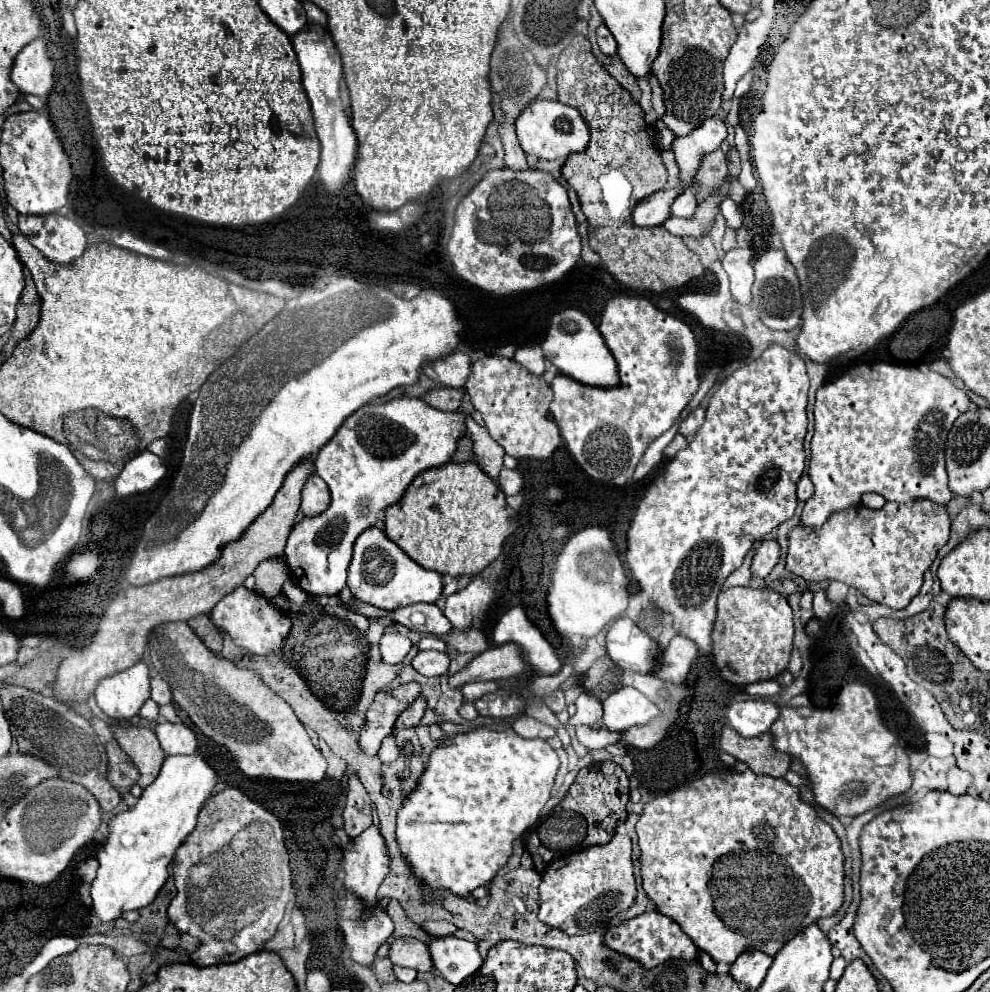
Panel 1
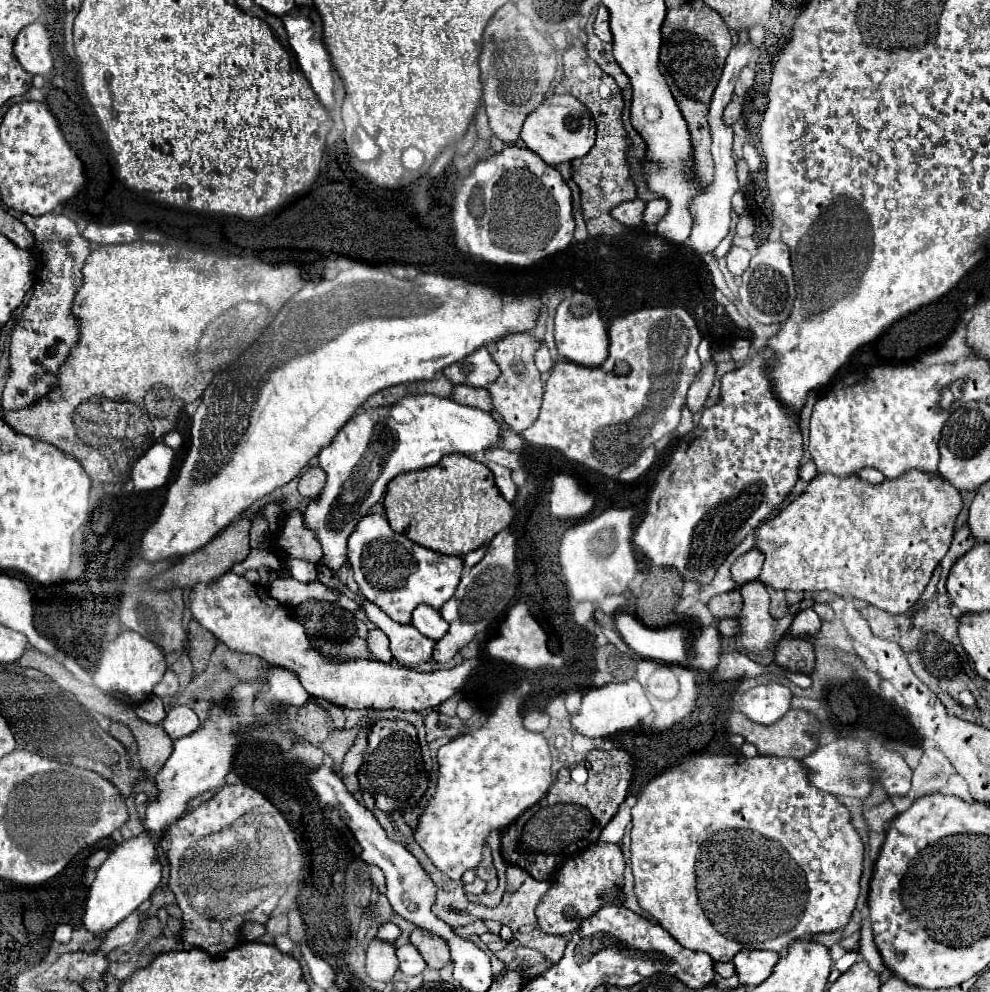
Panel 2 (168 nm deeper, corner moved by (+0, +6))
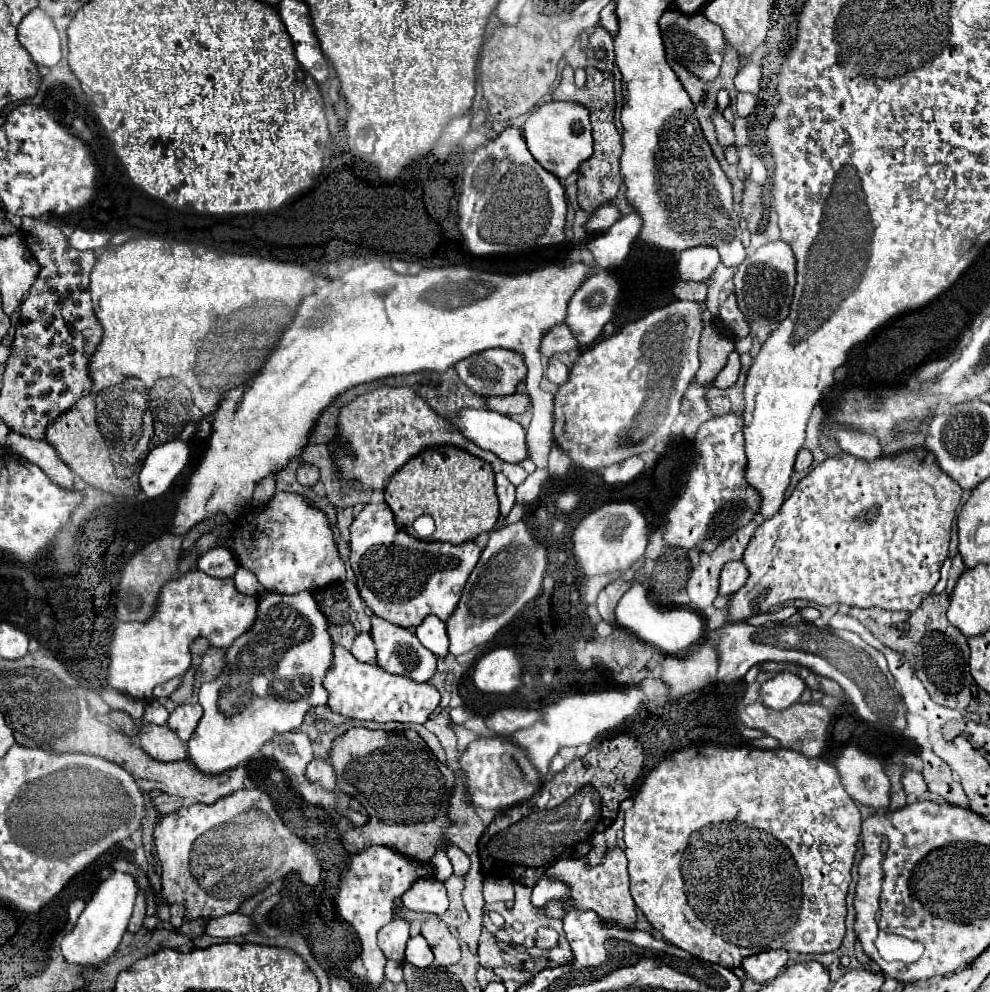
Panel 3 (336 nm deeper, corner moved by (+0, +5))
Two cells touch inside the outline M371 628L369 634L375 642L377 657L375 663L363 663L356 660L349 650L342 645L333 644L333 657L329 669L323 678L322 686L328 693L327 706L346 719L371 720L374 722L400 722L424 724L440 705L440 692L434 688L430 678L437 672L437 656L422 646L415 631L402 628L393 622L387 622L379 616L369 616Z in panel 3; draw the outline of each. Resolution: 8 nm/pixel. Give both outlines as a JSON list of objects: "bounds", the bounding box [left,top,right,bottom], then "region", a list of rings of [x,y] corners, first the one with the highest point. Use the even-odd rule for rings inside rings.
[{"bounds":[369,616,437,682],"region":[[[369,616],[371,628],[369,634],[377,649],[377,663],[386,673],[412,678],[416,682],[427,682],[437,672],[437,656],[422,646],[415,631],[402,628],[393,622],[387,622],[379,616]]]},{"bounds":[322,644,440,724],"region":[[[333,644],[333,657],[323,678],[322,686],[328,693],[327,706],[346,719],[374,722],[424,724],[440,705],[440,692],[430,682],[416,682],[412,678],[386,673],[377,663],[356,660],[342,645]]]}]

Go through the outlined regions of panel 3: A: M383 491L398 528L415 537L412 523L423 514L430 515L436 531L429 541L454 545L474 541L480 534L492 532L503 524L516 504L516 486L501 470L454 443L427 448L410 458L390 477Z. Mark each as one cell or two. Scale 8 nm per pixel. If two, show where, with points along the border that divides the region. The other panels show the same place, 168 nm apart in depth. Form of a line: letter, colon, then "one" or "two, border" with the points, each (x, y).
A: two, border (496, 469), (494, 471), (494, 488), (498, 498), (499, 523)

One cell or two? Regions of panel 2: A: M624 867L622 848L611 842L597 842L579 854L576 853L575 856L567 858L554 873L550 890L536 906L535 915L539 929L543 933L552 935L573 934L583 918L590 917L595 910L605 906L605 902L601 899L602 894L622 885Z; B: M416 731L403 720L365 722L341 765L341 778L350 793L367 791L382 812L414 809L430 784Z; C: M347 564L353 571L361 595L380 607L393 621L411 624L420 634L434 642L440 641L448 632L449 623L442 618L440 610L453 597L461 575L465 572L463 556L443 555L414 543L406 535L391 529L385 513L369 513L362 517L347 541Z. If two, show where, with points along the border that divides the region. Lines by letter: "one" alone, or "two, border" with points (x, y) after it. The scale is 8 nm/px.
A: one
B: two, border (374, 721), (366, 730), (366, 748), (362, 755), (362, 762), (357, 769), (359, 789)
C: two, border (439, 611), (422, 603), (412, 612), (411, 623)

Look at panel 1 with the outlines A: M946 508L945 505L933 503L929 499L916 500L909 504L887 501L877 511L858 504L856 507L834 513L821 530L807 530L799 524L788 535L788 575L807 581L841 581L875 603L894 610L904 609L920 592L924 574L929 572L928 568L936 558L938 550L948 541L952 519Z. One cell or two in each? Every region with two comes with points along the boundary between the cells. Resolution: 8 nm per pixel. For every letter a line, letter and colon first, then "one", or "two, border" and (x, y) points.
A: one

